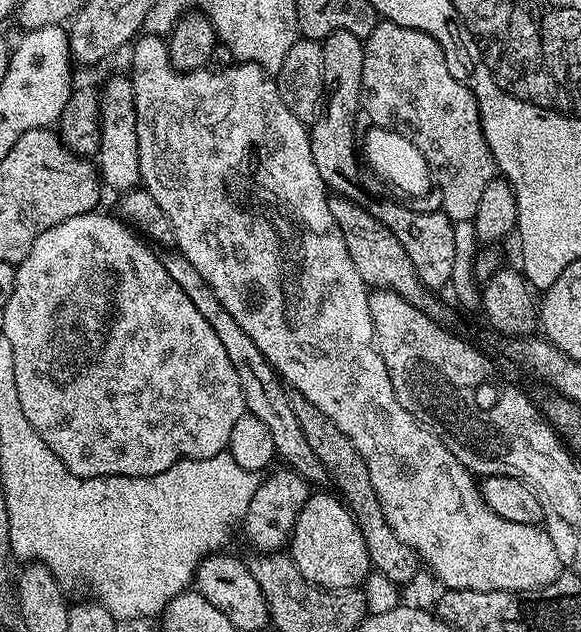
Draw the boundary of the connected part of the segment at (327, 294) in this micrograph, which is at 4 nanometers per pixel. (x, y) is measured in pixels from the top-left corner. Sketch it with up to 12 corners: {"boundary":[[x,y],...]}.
{"boundary":[[141,36],[141,184],[446,589],[564,566],[396,399],[310,131]]}

